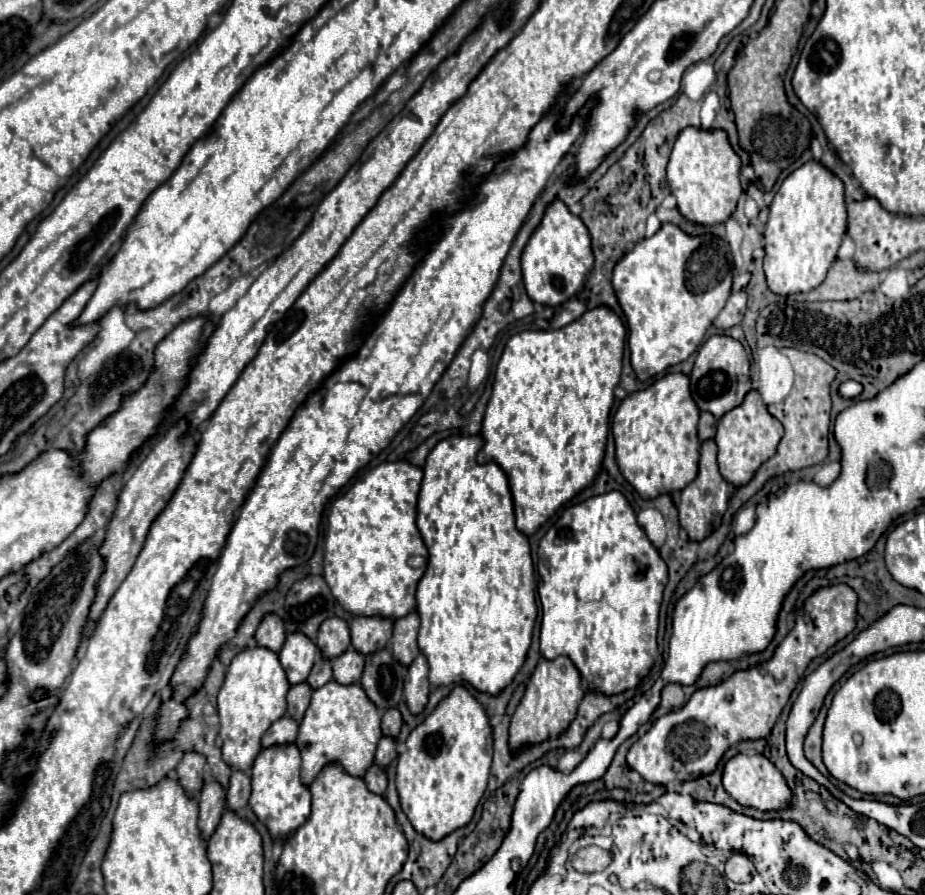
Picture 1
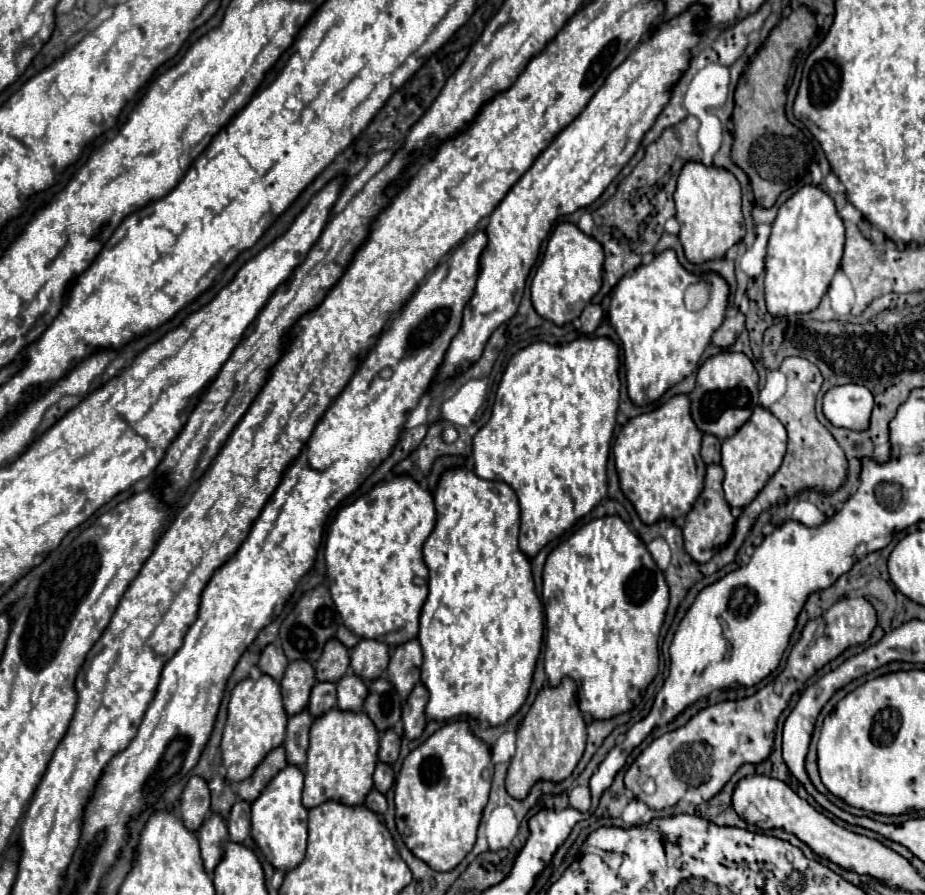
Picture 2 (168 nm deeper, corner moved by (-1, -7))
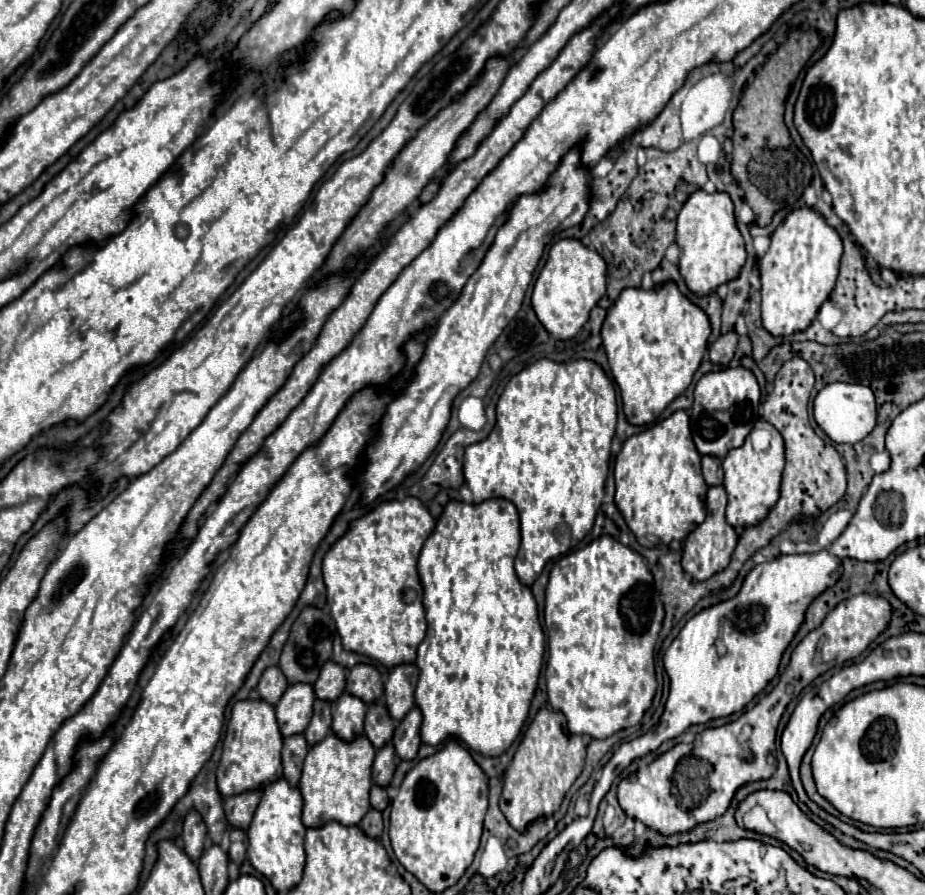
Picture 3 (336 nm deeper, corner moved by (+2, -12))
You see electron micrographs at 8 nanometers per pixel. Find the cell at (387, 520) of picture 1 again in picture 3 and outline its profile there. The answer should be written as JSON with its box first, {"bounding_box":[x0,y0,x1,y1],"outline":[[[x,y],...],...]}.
{"bounding_box":[322,497,434,667],"outline":[[[406,497],[404,501],[382,501],[366,515],[354,519],[348,525],[348,531],[328,549],[324,555],[322,571],[328,589],[330,613],[336,621],[344,649],[368,655],[386,667],[416,661],[416,649],[426,635],[426,611],[422,605],[424,589],[416,565],[420,549],[432,531],[434,517],[420,499]]]}

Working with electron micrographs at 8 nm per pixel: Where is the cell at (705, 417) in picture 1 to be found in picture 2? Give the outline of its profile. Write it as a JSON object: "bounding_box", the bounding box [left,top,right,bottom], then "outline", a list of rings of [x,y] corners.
{"bounding_box":[701,434,721,464],"outline":[[[705,434],[703,444],[701,444],[701,456],[705,464],[717,464],[721,460],[721,440]]]}

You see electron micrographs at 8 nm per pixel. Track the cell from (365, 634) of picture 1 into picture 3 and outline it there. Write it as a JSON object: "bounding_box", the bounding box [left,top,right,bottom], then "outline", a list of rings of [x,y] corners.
{"bounding_box":[346,663,384,703],"outline":[[[366,663],[354,665],[346,679],[346,691],[350,695],[360,697],[364,703],[378,701],[384,691],[380,671],[374,665],[366,665]]]}

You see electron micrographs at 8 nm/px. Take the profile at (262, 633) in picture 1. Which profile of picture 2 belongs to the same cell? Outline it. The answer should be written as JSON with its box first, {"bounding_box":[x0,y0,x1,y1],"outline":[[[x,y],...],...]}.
{"bounding_box":[257,644,289,682],"outline":[[[269,644],[269,646],[261,652],[261,658],[259,658],[259,664],[257,664],[257,666],[259,666],[261,674],[267,674],[267,676],[271,676],[275,682],[279,682],[279,680],[283,678],[285,670],[287,670],[287,666],[289,666],[289,660],[287,660],[287,656],[281,652],[281,648]]]}

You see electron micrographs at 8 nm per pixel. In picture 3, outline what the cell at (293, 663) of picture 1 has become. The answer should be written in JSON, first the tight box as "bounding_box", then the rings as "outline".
{"bounding_box":[276,683,316,737],"outline":[[[310,683],[288,685],[280,701],[276,703],[276,719],[284,737],[294,733],[304,733],[312,717],[314,699],[316,695]]]}

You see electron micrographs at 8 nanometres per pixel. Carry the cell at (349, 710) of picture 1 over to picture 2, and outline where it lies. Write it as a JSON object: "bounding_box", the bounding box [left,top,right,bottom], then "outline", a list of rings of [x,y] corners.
{"bounding_box":[303,708,379,808],"outline":[[[333,708],[325,716],[315,718],[307,750],[303,806],[315,808],[329,800],[345,806],[361,806],[373,788],[377,748],[379,732],[369,724],[369,716],[365,716],[365,712],[343,712]]]}

